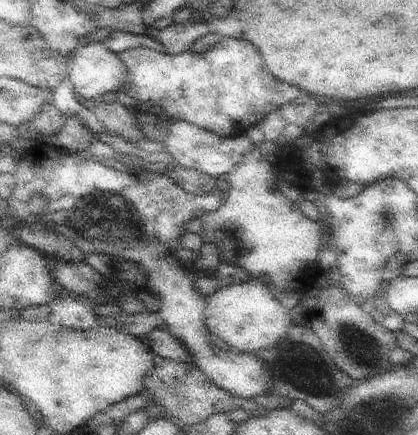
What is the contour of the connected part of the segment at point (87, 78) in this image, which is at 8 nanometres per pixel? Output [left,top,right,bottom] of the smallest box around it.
[68,42,130,104]

